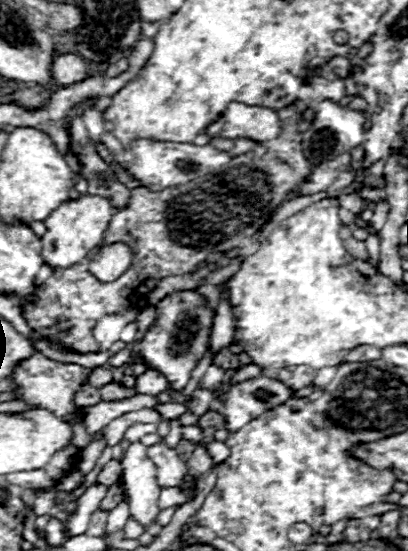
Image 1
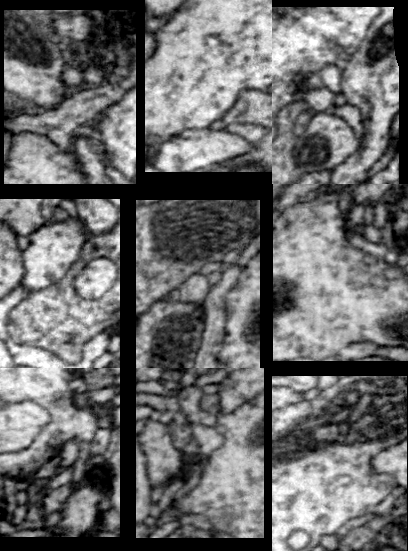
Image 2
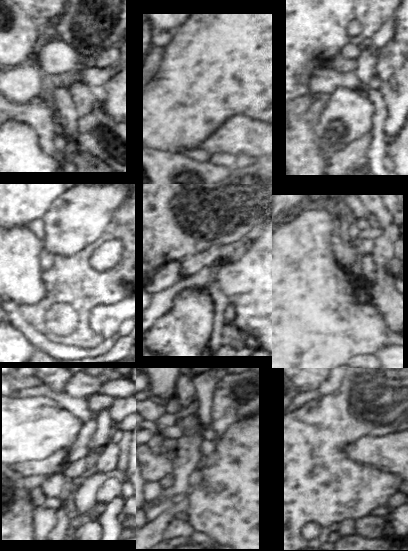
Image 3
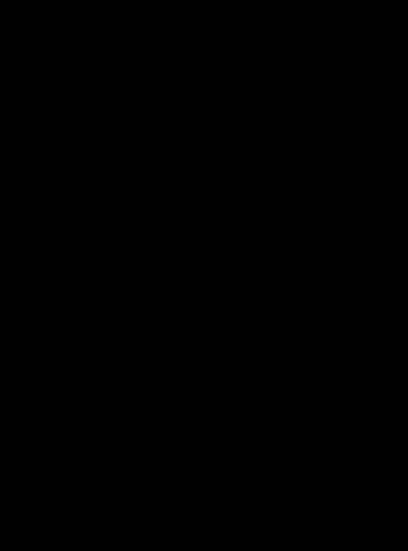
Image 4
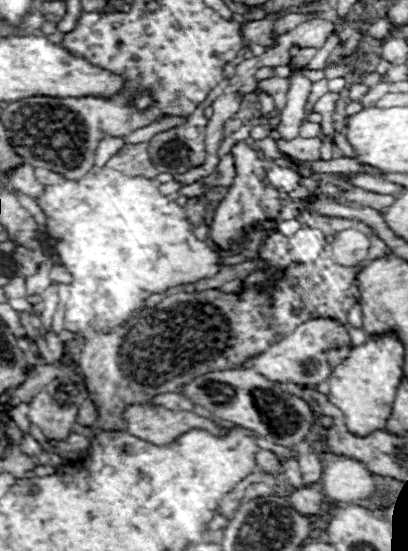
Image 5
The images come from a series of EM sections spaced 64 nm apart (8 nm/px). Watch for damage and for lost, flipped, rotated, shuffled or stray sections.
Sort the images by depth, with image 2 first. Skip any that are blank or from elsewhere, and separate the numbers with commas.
2, 1, 3, 5

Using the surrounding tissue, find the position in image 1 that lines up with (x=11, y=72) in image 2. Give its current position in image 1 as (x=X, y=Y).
(x=8, y=63)

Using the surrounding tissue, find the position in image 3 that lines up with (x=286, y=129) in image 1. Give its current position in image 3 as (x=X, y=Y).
(x=300, y=120)

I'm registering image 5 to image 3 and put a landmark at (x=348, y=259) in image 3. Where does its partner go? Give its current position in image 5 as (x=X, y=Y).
(x=53, y=280)

